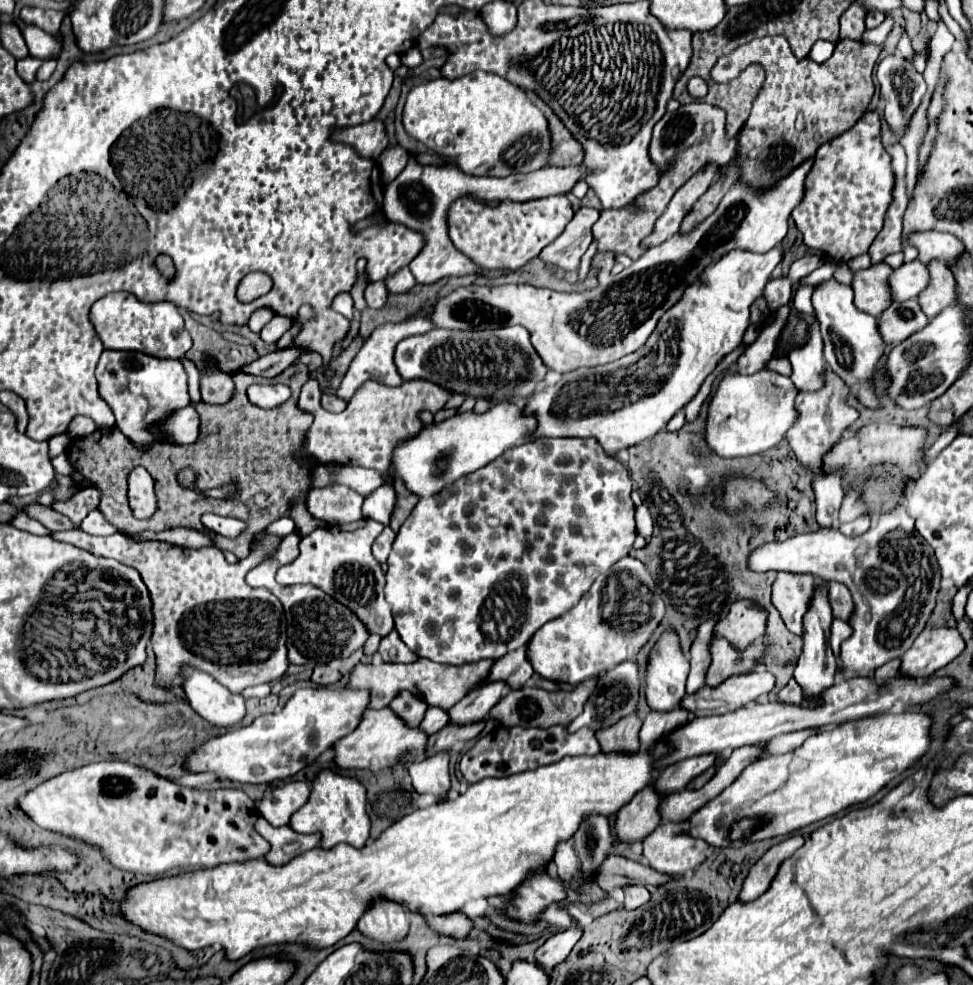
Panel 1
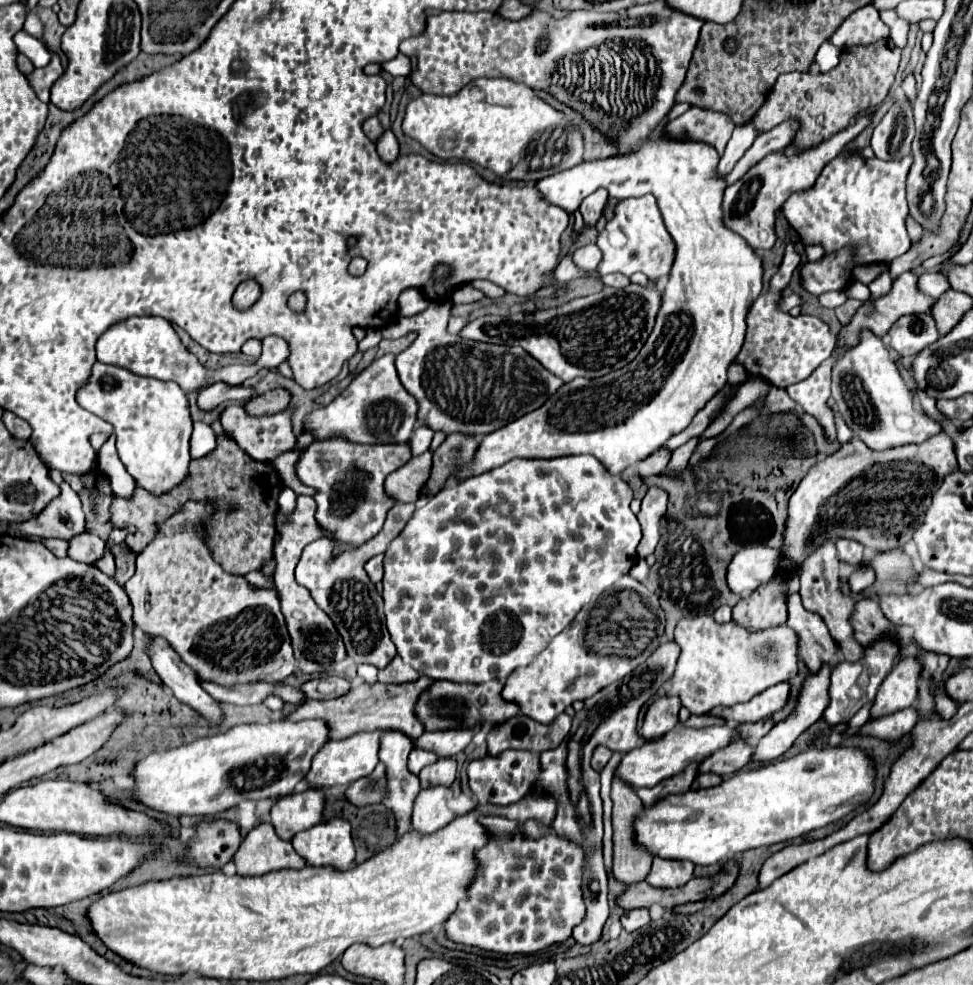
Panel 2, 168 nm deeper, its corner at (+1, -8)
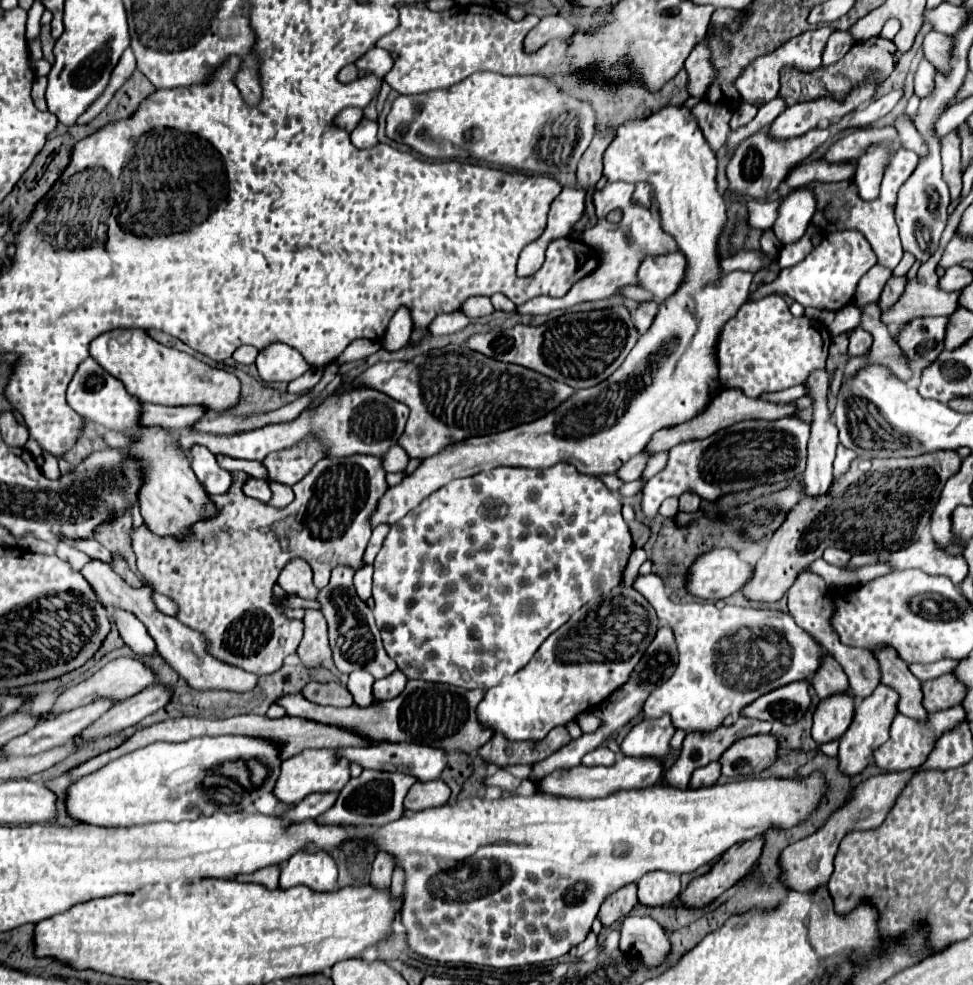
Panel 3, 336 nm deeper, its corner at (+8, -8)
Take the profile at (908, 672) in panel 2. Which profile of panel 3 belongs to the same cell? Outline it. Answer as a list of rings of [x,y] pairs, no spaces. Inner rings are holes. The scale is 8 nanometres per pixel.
[[[880,684],[868,698],[856,702],[852,724],[846,730],[846,734],[840,738],[840,752],[838,752],[840,766],[838,768],[842,774],[852,778],[852,776],[860,774],[870,764],[874,750],[878,746],[882,746],[882,742],[886,742],[886,738],[888,738],[890,722],[896,716],[896,704],[898,704],[898,694],[884,684]]]

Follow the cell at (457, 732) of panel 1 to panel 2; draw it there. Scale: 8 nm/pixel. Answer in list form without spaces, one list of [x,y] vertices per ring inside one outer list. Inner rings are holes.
[[[439,758],[437,762],[425,766],[425,770],[421,770],[419,774],[421,788],[433,786],[433,784],[451,786],[451,782],[455,780],[455,768],[457,768],[455,758]]]

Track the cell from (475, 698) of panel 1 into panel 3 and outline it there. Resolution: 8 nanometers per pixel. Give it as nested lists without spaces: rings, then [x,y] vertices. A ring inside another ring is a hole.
[[[384,742],[370,748],[340,748],[336,752],[336,758],[346,758],[350,764],[358,764],[362,770],[380,770],[380,772],[402,772],[410,774],[420,782],[430,782],[434,778],[440,778],[444,770],[444,750],[434,750],[430,746],[420,744],[408,744],[408,742]]]

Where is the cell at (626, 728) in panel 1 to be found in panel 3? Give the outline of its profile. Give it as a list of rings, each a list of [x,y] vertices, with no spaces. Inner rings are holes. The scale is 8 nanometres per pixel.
[[[628,884],[624,888],[620,888],[616,894],[606,898],[606,902],[602,904],[602,908],[598,912],[598,920],[602,922],[602,926],[612,926],[616,920],[630,914],[630,910],[636,904],[638,904],[636,884]]]

